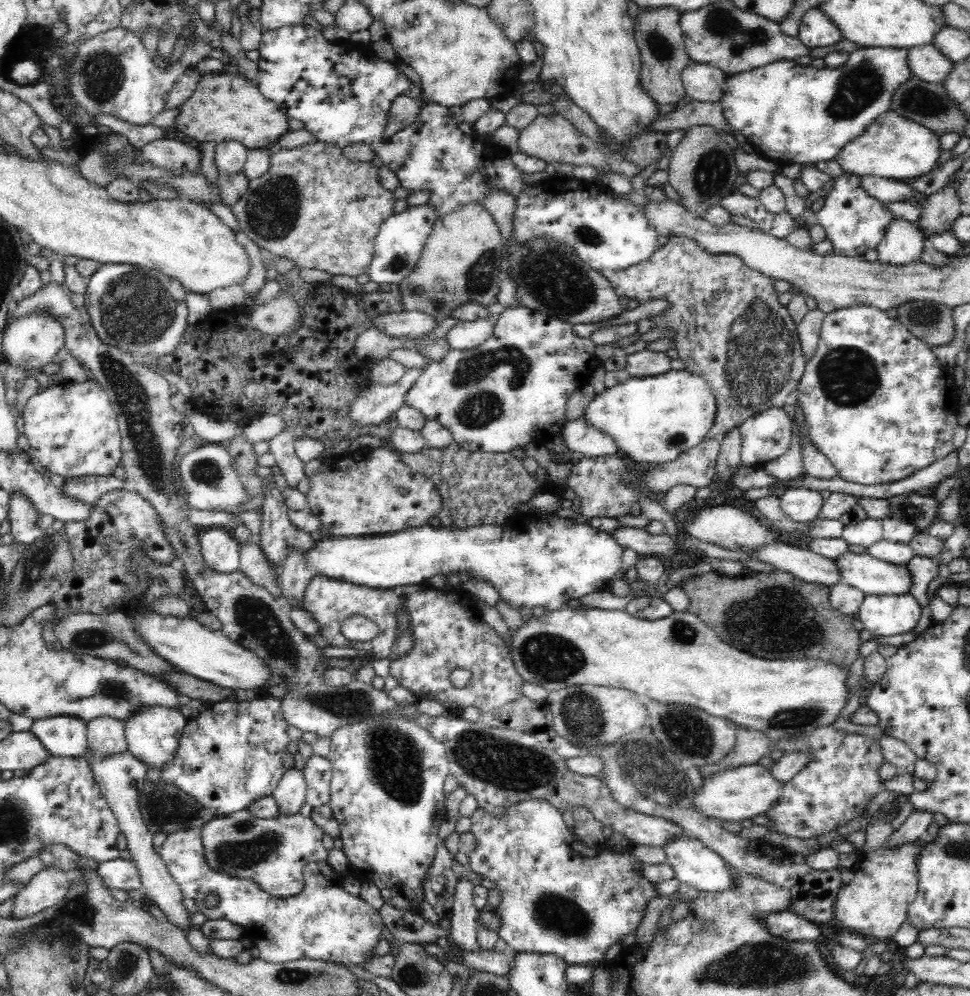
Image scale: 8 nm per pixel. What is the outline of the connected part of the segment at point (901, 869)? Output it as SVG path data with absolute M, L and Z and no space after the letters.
M923 840L906 843L894 849L894 852L885 852L880 847L865 857L858 854L859 861L854 866L855 876L838 893L834 908L836 918L850 933L889 940L904 924L908 906L917 895L916 860L920 844L923 844Z

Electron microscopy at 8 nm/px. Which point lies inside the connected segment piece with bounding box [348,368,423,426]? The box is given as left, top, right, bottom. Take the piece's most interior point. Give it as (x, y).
(377, 403)

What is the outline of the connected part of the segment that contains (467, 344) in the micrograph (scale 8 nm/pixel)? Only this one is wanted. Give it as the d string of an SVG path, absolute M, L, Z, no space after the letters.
M488 319L458 321L448 330L445 340L452 350L476 349L492 334L494 325Z

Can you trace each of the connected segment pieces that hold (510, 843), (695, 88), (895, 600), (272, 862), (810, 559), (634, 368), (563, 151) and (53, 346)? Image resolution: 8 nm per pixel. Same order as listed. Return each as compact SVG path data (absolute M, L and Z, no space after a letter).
M544 799L519 802L501 817L478 807L471 822L475 849L469 856L470 868L484 879L496 882L502 892L502 902L495 912L502 919L499 938L507 942L511 951L556 955L569 965L594 962L602 958L610 944L636 930L646 903L654 898L654 883L640 875L636 869L639 862L630 850L619 854L612 848L585 846L568 831L562 821L562 812Z
M690 63L681 74L687 96L696 102L716 104L722 97L722 86L727 75L709 64Z
M910 593L902 595L868 594L863 598L855 617L864 625L864 629L872 632L874 638L898 636L899 634L909 633L916 626L921 616L921 610L920 604Z
M247 808L222 817L208 820L201 826L202 846L208 867L234 878L248 879L262 891L276 898L288 898L301 892L304 886L304 866L312 862L326 863L327 849L322 845L322 829L310 817L300 813L274 818L254 816Z
M776 542L760 547L753 554L753 558L774 564L776 568L806 583L819 583L830 587L841 580L836 563L812 552L810 548L802 549Z
M645 348L627 356L625 369L630 373L630 377L660 375L669 372L670 358L666 353Z
M554 113L550 116L538 116L536 120L519 131L517 150L528 158L544 160L558 164L570 164L574 167L593 167L600 170L611 170L606 164L605 153L589 140L580 130L577 130L566 118Z
M36 311L31 315L13 320L3 330L3 355L1 356L2 360L8 362L9 365L16 365L28 372L36 370L39 374L43 374L41 369L47 364L55 362L57 354L64 346L64 329L60 327L60 323L54 317L44 315L42 311Z

